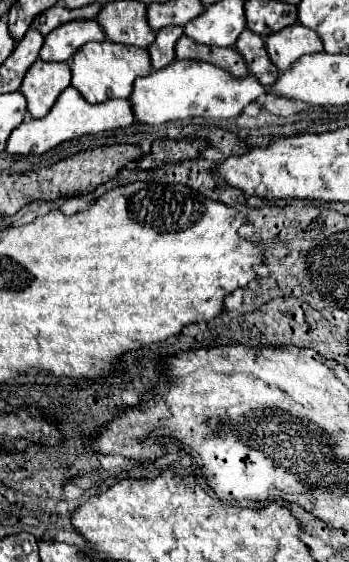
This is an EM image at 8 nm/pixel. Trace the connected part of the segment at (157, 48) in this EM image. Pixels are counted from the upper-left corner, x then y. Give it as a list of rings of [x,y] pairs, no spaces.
[[[167,26],[157,32],[155,42],[147,48],[151,54],[151,64],[155,70],[169,66],[175,60],[175,42],[183,36],[181,26]]]

